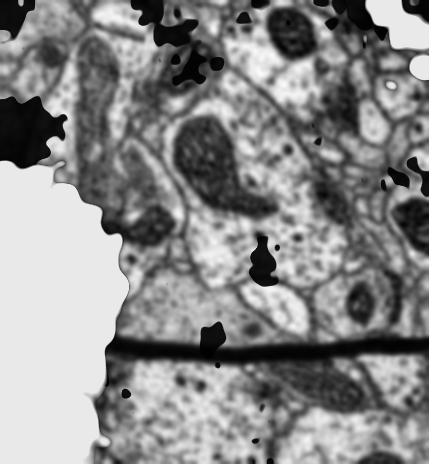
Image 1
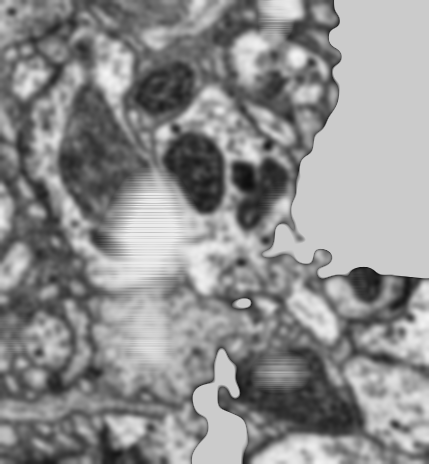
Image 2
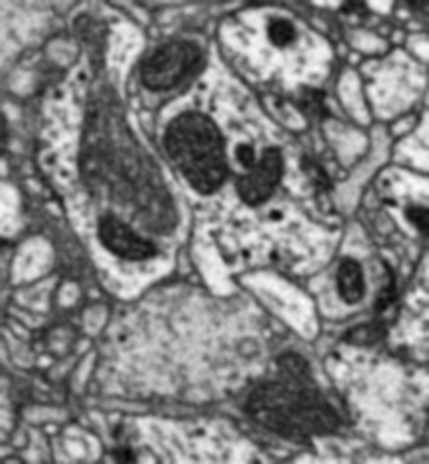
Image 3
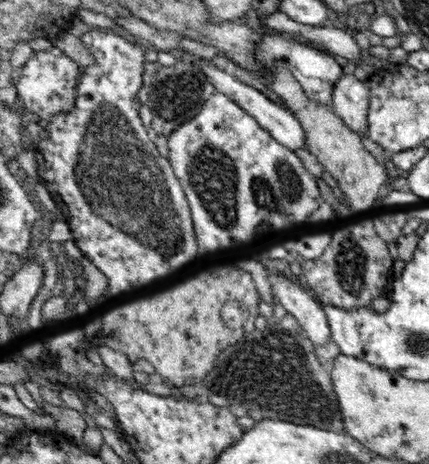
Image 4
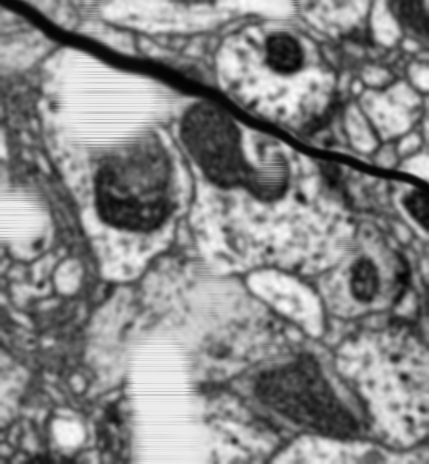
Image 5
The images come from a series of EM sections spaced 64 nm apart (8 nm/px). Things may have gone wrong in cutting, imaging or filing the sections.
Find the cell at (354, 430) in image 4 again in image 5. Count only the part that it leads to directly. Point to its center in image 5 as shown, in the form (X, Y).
(400, 385)

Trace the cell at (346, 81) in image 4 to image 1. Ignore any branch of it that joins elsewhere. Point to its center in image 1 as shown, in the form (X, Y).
(371, 124)

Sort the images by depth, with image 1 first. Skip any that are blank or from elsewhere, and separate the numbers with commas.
1, 5, 3, 2, 4

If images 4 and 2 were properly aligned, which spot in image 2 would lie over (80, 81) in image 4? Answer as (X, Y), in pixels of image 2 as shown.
(68, 79)

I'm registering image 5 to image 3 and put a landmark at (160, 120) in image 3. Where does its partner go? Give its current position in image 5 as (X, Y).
(177, 107)

